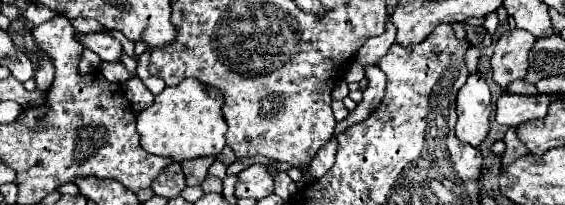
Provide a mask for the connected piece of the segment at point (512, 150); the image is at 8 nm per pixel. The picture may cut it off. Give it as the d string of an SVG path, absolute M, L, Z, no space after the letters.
M509 128L507 134L505 134L505 142L507 142L507 150L501 154L501 160L503 160L503 166L511 166L515 160L523 158L527 154L527 148L517 140L515 136L515 128Z

